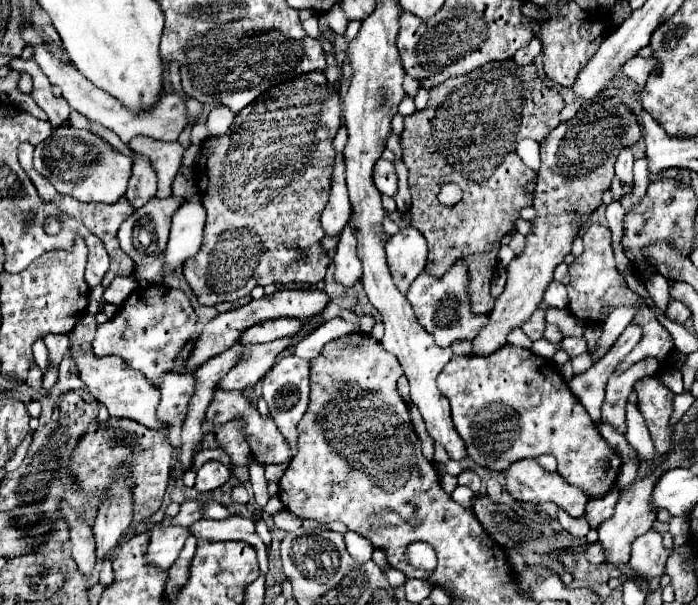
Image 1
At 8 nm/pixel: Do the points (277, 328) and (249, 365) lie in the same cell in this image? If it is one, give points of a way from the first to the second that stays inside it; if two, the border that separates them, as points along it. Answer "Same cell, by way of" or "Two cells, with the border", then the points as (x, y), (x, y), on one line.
Two cells, with the border (242, 346), (253, 346), (258, 344), (270, 343), (275, 341), (275, 339), (282, 339), (283, 337), (295, 334)

